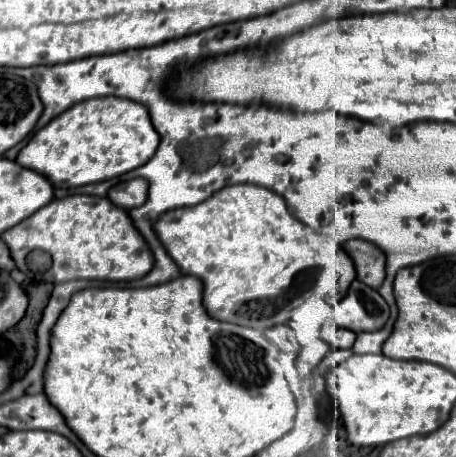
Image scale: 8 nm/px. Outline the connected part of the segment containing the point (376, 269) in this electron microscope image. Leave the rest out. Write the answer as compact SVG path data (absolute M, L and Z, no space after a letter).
M349 239L347 243L343 243L343 249L355 261L357 279L367 283L369 287L379 289L383 279L385 279L385 255L383 255L383 251L365 239Z

